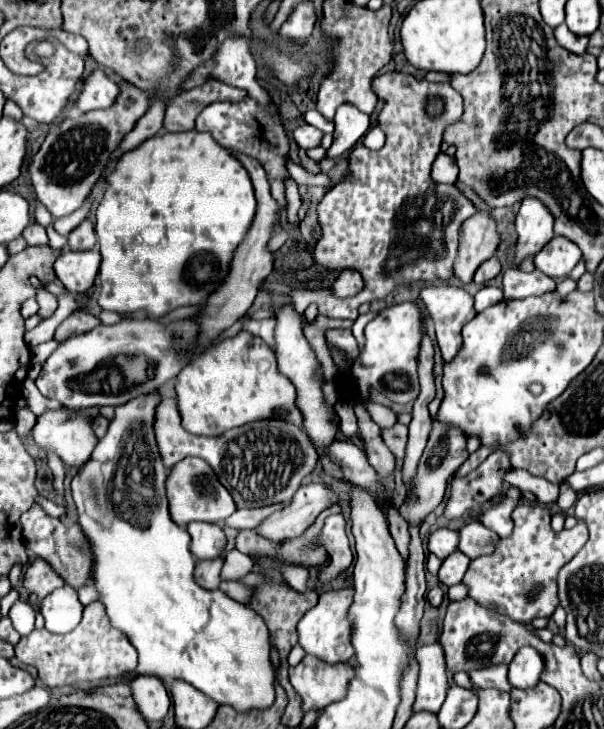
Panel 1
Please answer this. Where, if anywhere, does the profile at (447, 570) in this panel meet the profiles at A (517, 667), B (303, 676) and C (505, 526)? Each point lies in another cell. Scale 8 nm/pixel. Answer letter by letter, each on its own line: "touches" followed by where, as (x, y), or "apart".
A: apart
B: apart
C: apart

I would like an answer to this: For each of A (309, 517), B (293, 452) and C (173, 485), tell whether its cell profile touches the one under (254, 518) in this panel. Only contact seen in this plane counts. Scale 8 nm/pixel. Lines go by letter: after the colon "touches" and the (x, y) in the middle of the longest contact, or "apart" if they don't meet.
A: touches (269, 516)
B: touches (260, 506)
C: touches (229, 516)

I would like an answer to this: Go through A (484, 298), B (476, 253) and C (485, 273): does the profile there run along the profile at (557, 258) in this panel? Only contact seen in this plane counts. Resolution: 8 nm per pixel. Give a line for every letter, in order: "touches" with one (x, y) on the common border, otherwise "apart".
A: apart
B: apart
C: apart

